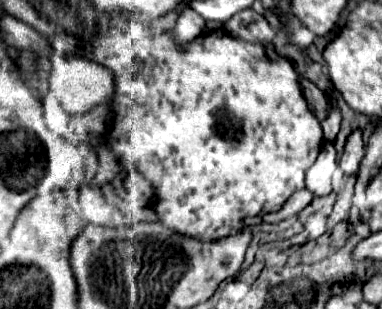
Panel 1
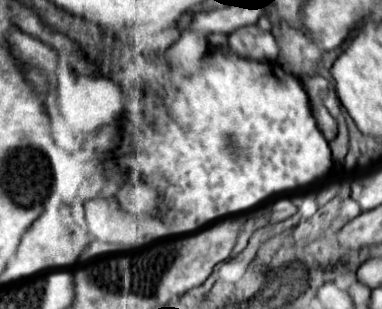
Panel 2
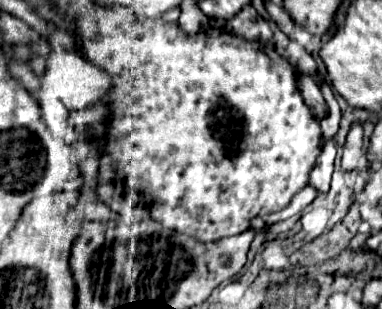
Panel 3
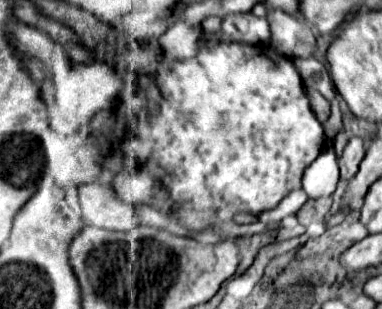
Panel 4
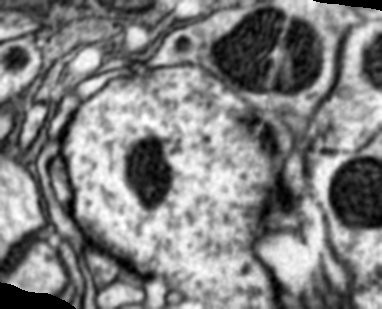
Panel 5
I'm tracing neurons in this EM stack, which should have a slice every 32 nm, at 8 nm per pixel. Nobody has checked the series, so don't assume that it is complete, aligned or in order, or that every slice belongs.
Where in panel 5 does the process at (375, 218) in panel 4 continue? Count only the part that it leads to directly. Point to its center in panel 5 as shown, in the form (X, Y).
(8, 68)

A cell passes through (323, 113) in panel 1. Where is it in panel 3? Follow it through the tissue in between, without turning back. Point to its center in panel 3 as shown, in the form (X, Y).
(317, 104)

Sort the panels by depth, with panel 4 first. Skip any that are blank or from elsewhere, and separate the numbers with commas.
4, 2, 1, 3, 5

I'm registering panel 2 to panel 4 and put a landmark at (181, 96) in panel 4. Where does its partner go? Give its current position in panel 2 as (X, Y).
(190, 118)

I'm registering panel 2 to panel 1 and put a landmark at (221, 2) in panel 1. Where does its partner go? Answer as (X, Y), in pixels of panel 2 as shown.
(226, 15)

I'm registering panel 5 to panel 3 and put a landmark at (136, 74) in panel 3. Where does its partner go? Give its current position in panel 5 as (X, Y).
(224, 246)

